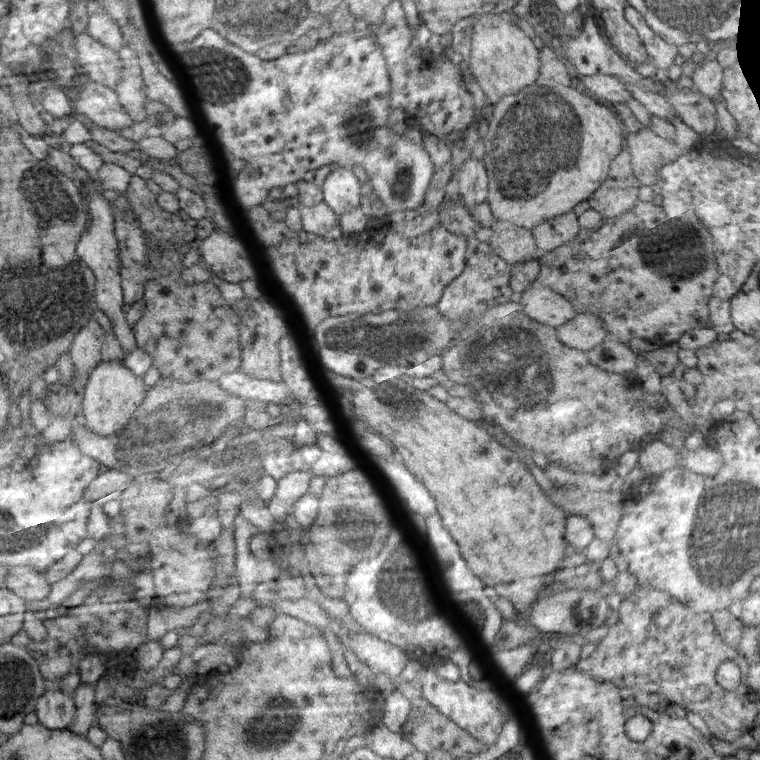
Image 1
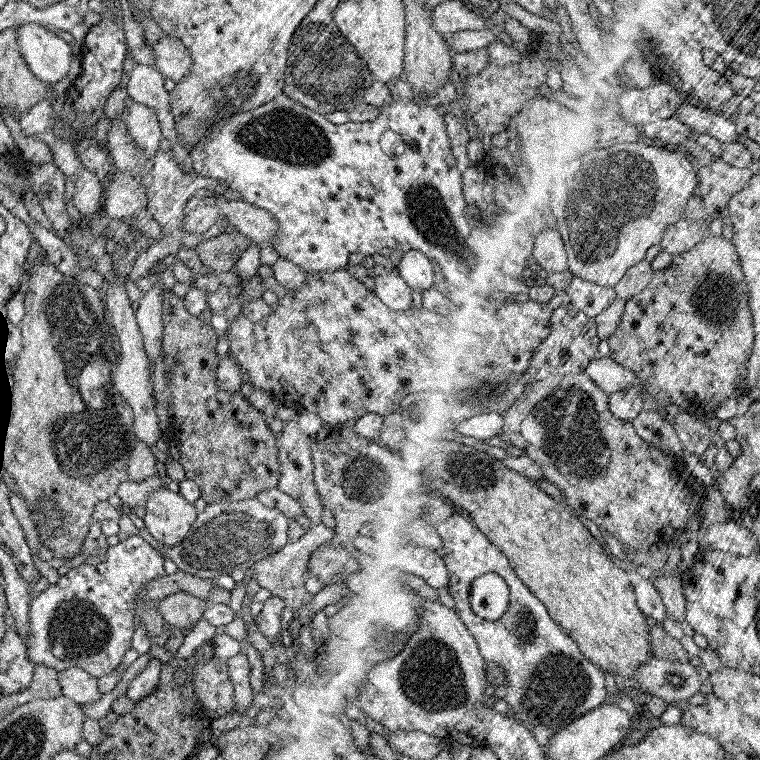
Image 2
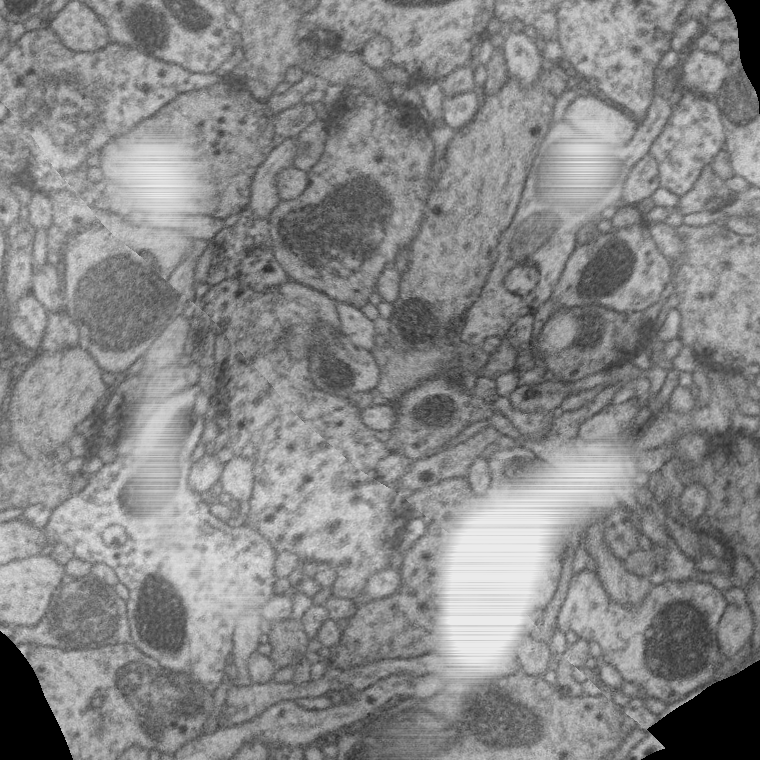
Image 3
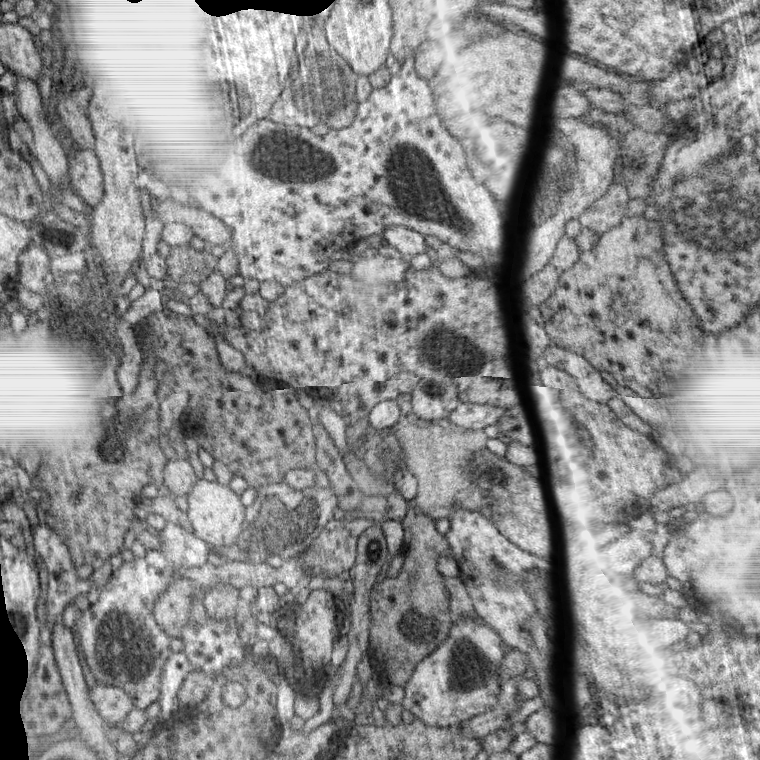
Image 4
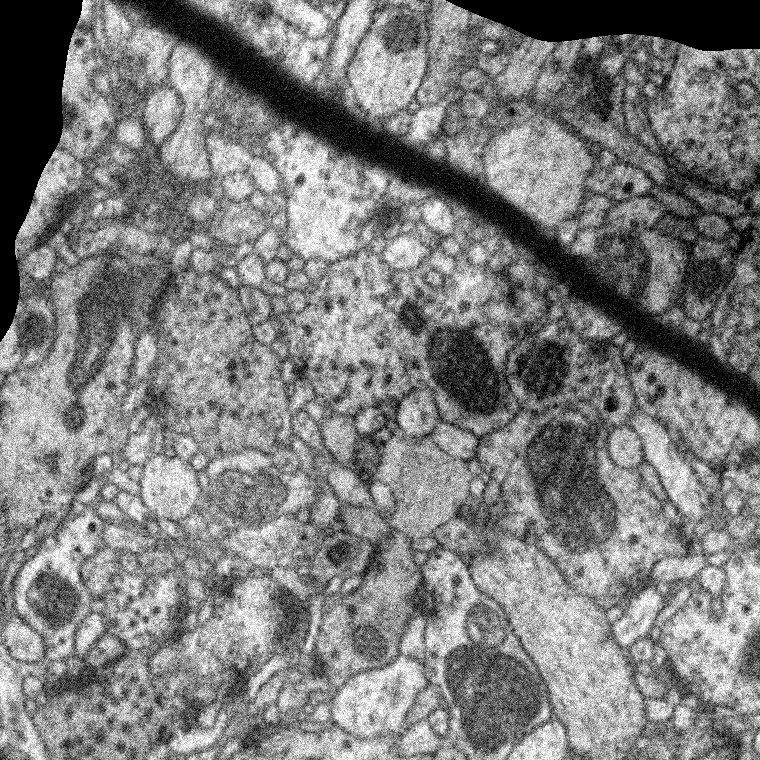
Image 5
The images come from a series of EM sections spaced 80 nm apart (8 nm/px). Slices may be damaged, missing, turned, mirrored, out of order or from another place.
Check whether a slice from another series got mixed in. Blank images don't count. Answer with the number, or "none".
none

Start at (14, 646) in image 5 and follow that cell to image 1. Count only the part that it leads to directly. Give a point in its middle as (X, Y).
(27, 583)

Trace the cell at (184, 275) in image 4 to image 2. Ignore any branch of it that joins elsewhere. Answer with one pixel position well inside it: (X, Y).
(220, 254)

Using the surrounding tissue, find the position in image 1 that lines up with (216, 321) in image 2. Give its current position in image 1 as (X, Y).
(192, 221)

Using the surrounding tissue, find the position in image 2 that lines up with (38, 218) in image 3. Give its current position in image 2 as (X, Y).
(721, 147)

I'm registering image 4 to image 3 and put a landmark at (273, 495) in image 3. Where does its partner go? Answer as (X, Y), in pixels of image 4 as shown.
(348, 296)

